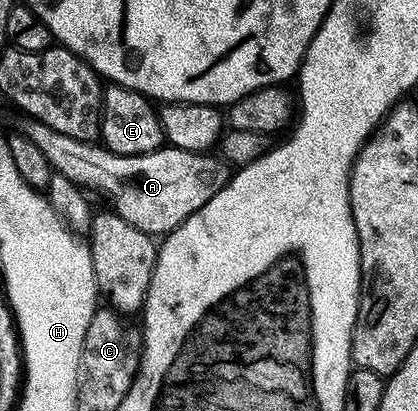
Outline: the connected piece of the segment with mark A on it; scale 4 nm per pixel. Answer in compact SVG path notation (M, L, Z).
M22 114L17 118L19 119L19 130L30 139L30 144L35 148L35 153L38 156L48 158L50 167L55 173L64 175L65 178L70 179L72 183L83 189L100 188L107 192L114 199L113 211L117 212L132 226L150 233L155 238L169 234L175 228L179 228L191 214L207 204L230 181L232 175L231 165L214 154L189 152L173 146L163 146L148 154L121 156L108 151L101 143L68 138L68 134L60 134L60 130L52 130L52 126L44 126L44 122L31 116Z

